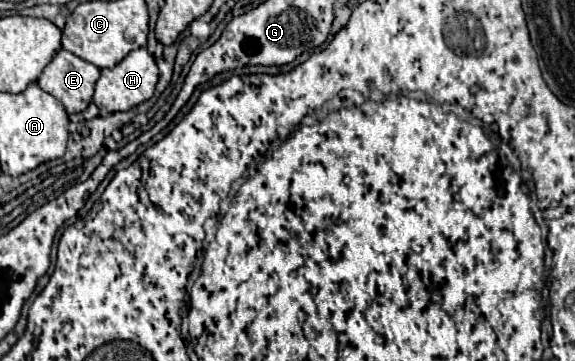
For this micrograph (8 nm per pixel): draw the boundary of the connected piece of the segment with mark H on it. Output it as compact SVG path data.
M146 47L130 51L114 69L102 69L102 75L96 83L94 103L98 107L106 107L110 113L114 111L128 111L154 95L154 87L158 83L158 67L154 57L148 53Z

